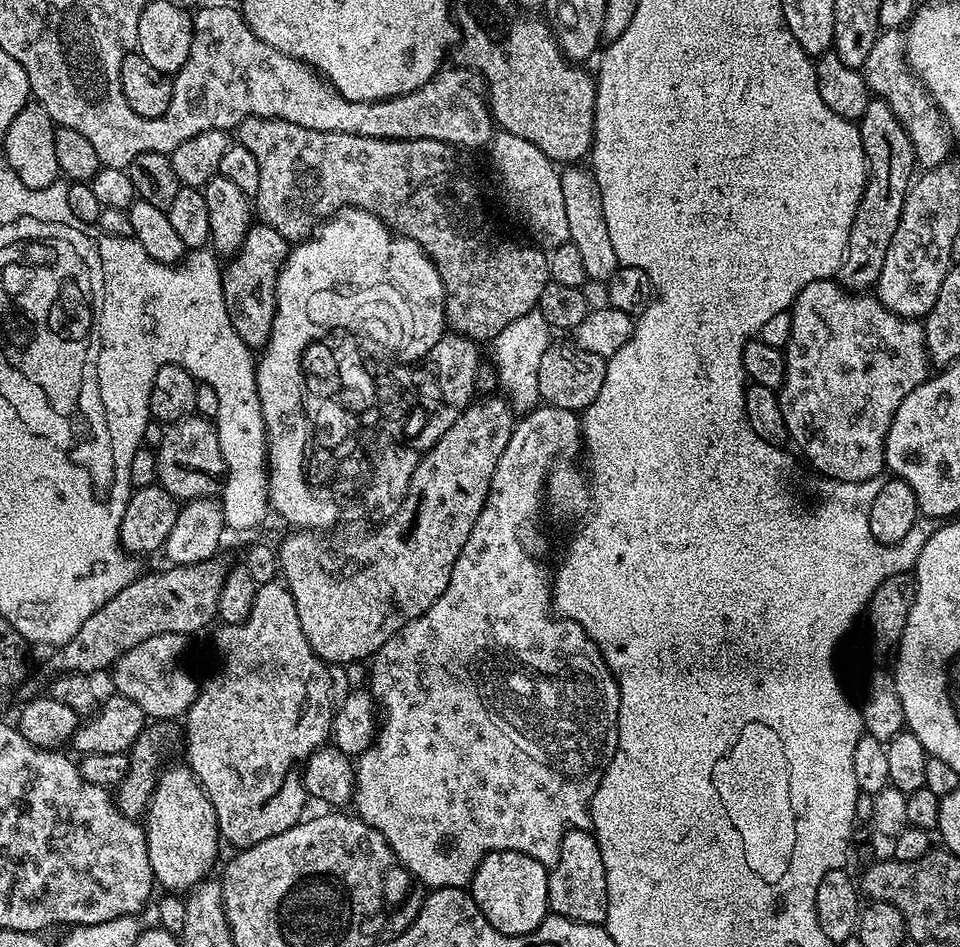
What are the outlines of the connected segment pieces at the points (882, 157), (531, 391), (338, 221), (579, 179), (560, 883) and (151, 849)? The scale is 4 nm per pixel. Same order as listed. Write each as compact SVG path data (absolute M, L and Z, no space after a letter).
M869 99L866 110L860 115L858 127L862 150L868 163L868 181L854 214L854 222L850 226L850 238L844 260L840 264L838 283L845 292L864 294L879 282L892 235L902 218L903 200L914 180L912 168L917 167L917 162L914 146L902 122L898 122L894 110L890 110L885 100Z
M532 309L508 324L492 340L493 367L497 373L497 383L508 395L508 401L513 411L518 414L527 414L539 405L540 391L538 390L538 371L542 355L552 343L552 329L546 322L539 309Z
M361 208L339 209L311 236L299 241L280 267L272 333L256 360L256 389L268 441L269 505L274 503L274 494L276 498L288 498L288 482L301 482L304 416L300 416L300 373L296 372L296 356L300 356L300 348L304 348L308 336L317 336L333 324L350 322L348 310L344 310L344 298L354 300L352 288L362 288L372 280L376 284L392 282L398 286L406 282L406 288L416 288L418 318L424 322L424 328L428 328L428 340L437 344L445 335L444 283L436 264L413 240L396 235L374 214Z
M568 166L560 172L566 222L570 226L568 239L571 244L578 246L578 254L582 258L582 266L586 266L589 281L607 282L616 272L618 261L610 242L610 230L606 230L606 214L602 210L602 194L596 176L587 167L580 167L584 166Z
M569 828L560 843L558 862L548 873L548 906L555 915L564 916L583 924L604 924L608 913L606 894L606 870L602 866L602 854L591 831Z
M165 767L159 773L156 788L146 805L146 831L148 833L148 853L150 854L150 866L156 875L156 884L164 887L172 894L184 894L199 884L209 875L208 872L216 864L216 851L222 845L220 827L216 821L216 811L210 802L208 795L204 793L204 787L192 773L191 768Z

